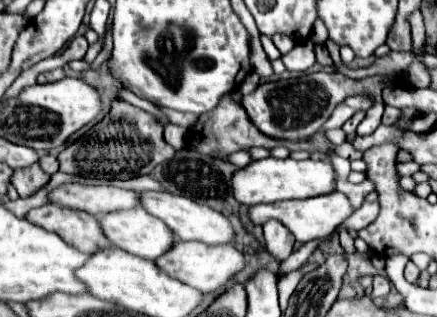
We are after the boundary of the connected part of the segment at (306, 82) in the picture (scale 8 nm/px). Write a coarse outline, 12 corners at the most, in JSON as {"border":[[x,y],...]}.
{"border":[[316,72],[262,82],[244,96],[270,138],[308,140],[348,96],[376,102],[357,127],[382,119],[382,78]]}

